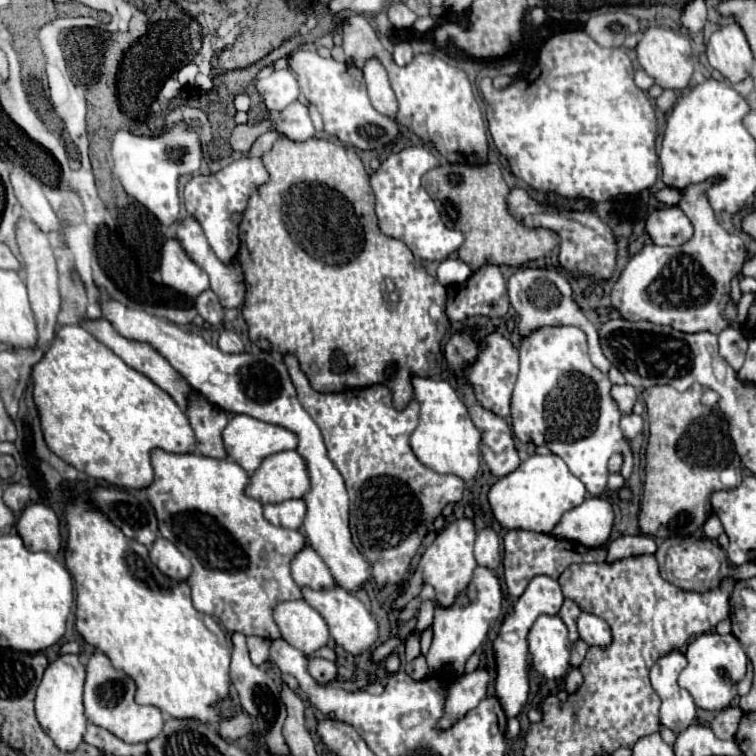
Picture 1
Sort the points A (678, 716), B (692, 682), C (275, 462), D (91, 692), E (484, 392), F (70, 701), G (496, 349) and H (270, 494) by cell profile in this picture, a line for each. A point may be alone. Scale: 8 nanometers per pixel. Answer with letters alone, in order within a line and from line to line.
A
B
C H
D
E G
F

